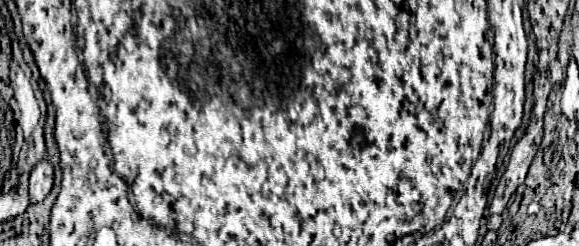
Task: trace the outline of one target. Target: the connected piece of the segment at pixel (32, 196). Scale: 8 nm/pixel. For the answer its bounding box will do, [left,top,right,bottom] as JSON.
[29,162,53,204]

